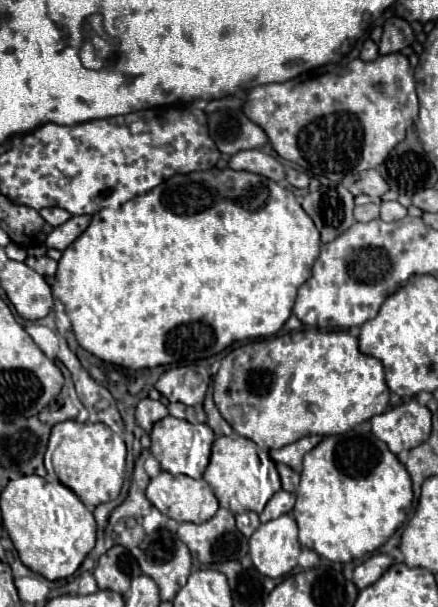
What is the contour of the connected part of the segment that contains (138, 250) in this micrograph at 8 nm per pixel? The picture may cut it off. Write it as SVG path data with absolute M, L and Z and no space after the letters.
M211 168L203 172L193 172L193 174L177 174L161 182L161 186L155 186L147 194L121 204L119 208L103 208L97 214L93 214L89 228L63 252L59 260L57 280L53 284L53 296L63 302L79 346L95 354L103 362L111 362L133 370L155 368L155 366L173 364L173 362L191 364L201 358L219 354L233 342L277 334L287 322L287 318L291 316L299 286L311 276L311 266L317 260L319 248L321 248L321 240L313 220L305 214L295 194L287 188L281 188L277 182L269 178L261 178L259 174L253 174L253 172L229 170L229 168L223 168L223 170Z

